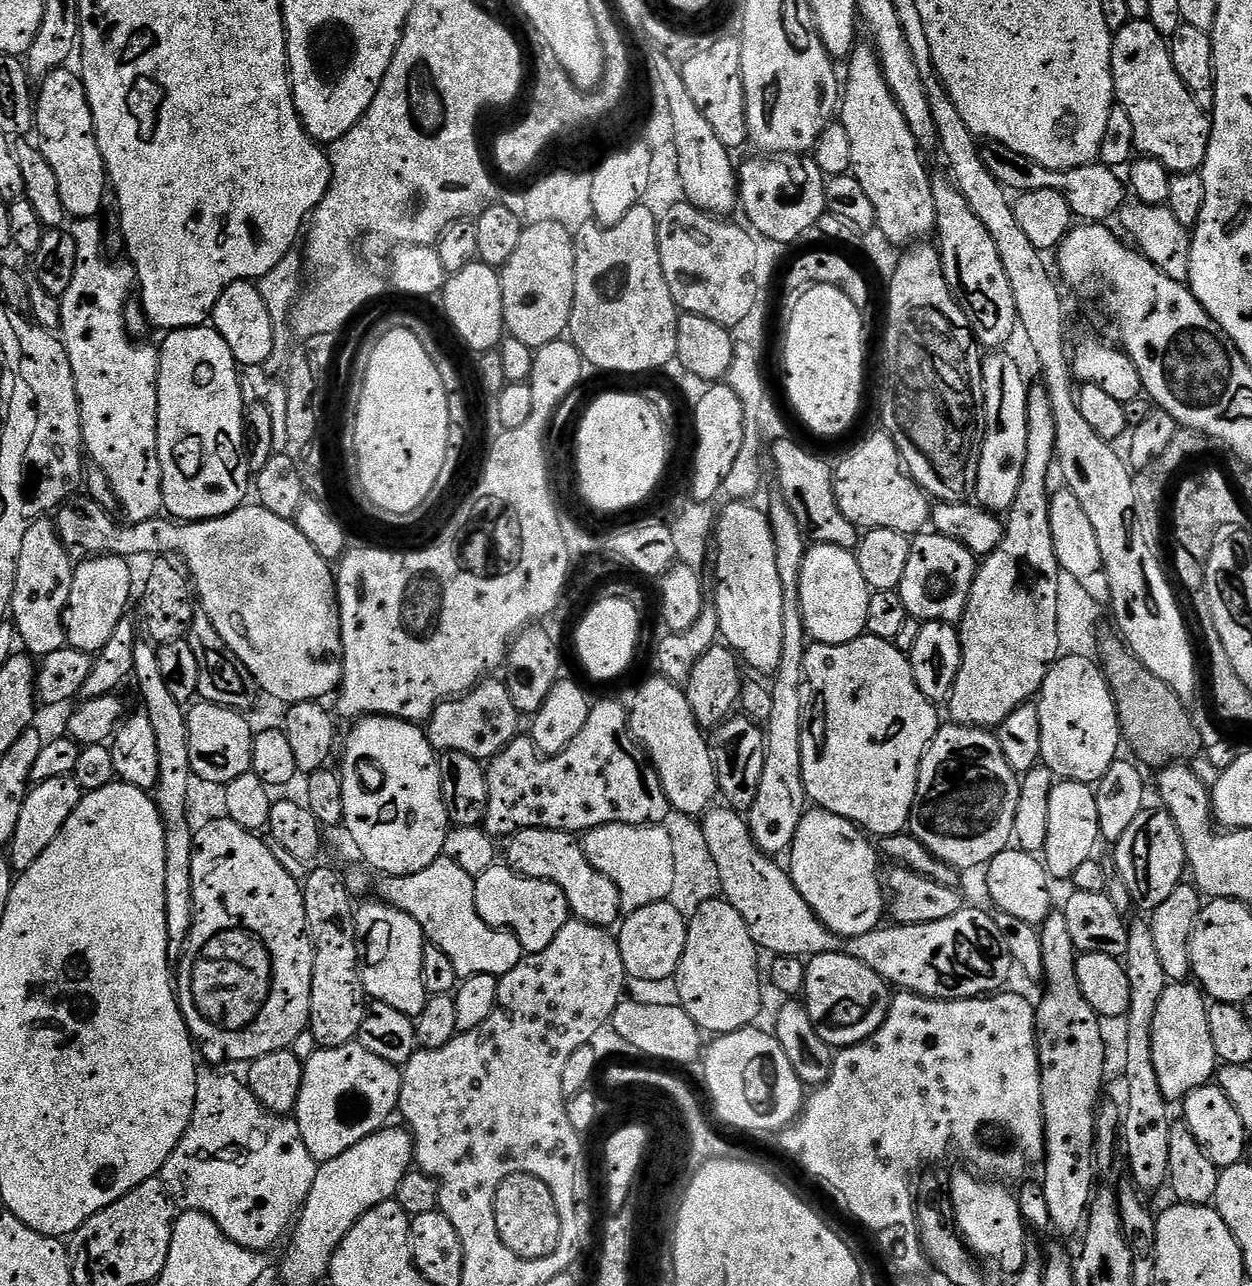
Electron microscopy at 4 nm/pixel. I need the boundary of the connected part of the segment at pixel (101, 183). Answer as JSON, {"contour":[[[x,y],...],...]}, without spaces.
{"contour":[[[71,67],[56,68],[43,77],[41,88],[34,100],[34,132],[40,135],[38,147],[40,153],[50,162],[54,170],[54,178],[58,178],[58,195],[62,198],[62,206],[69,217],[78,220],[90,220],[99,217],[100,207],[104,204],[104,191],[109,191],[108,172],[104,169],[102,150],[98,150],[98,138],[94,130],[92,107],[84,89],[84,82]]]}

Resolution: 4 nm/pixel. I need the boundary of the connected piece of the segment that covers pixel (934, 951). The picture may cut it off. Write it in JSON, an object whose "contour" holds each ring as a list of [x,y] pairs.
{"contour":[[[713,806],[704,813],[702,827],[706,846],[710,846],[710,854],[714,858],[714,866],[718,866],[718,878],[723,899],[728,901],[738,914],[742,914],[742,922],[750,930],[750,938],[754,938],[757,949],[765,953],[772,952],[773,957],[798,956],[809,958],[827,952],[842,951],[852,955],[860,962],[880,975],[893,989],[913,992],[935,1000],[972,1000],[976,996],[995,994],[1005,987],[1004,984],[1014,973],[1014,961],[1010,954],[1010,946],[1006,946],[1006,938],[1002,938],[1002,930],[994,922],[987,911],[965,906],[960,911],[941,921],[928,921],[925,924],[893,923],[893,928],[881,926],[866,934],[849,936],[843,941],[841,937],[824,925],[814,914],[814,910],[798,894],[791,875],[775,864],[771,855],[763,852],[752,837],[747,819],[731,806]]]}

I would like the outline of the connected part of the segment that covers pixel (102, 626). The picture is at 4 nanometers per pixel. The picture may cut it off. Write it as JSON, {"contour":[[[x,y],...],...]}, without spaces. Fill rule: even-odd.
{"contour":[[[93,556],[84,558],[75,565],[73,586],[70,588],[68,604],[65,606],[63,623],[67,643],[78,651],[95,654],[110,642],[110,634],[114,634],[114,626],[125,619],[128,599],[132,596],[132,568],[123,556]]]}

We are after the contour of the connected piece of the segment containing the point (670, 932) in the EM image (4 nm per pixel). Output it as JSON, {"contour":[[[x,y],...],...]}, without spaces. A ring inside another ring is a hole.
{"contour":[[[668,900],[642,906],[627,913],[619,925],[618,939],[625,973],[636,980],[668,980],[676,975],[676,968],[686,946],[688,920]]]}

